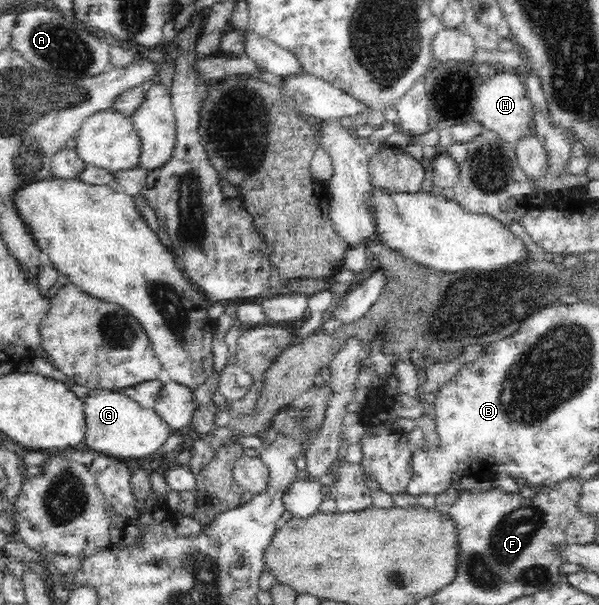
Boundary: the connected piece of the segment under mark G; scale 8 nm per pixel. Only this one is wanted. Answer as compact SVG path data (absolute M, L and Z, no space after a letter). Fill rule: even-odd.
M93 390L83 400L87 433L85 444L89 448L125 459L141 459L157 453L174 431L161 419L153 409L139 407L129 396L117 391Z

